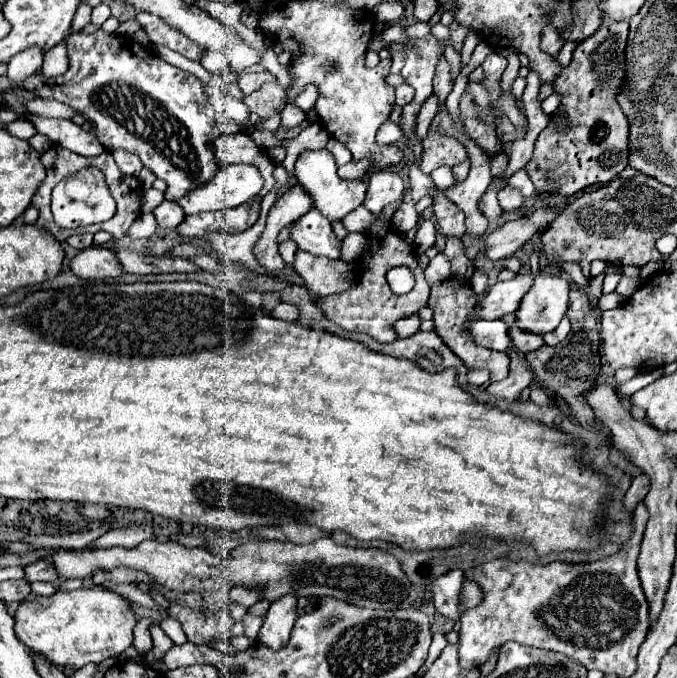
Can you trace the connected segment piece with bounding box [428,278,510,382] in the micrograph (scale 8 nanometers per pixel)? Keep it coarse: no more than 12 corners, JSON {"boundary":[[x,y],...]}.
{"boundary":[[460,278],[432,284],[436,332],[468,368],[508,376],[504,352],[476,346],[466,322],[478,296]]}

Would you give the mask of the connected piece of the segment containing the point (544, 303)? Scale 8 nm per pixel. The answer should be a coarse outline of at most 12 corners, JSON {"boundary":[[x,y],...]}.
{"boundary":[[530,257],[534,286],[516,310],[516,324],[552,332],[568,310],[570,284],[540,271]]}

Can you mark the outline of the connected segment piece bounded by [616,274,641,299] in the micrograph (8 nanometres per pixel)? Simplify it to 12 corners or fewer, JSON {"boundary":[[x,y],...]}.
{"boundary":[[622,274],[616,292],[627,299],[639,288],[638,279]]}

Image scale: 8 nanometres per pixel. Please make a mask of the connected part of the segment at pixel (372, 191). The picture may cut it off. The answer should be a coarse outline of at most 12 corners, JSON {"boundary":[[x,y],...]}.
{"boundary":[[374,170],[364,206],[380,216],[386,204],[404,200],[404,180]]}

